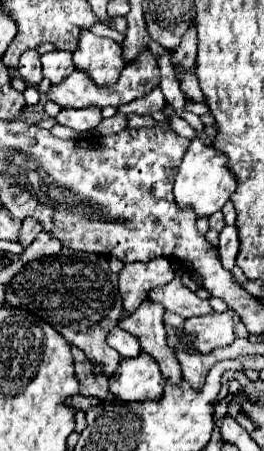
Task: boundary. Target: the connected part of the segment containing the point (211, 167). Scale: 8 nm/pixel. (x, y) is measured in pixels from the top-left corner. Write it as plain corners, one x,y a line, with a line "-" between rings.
193,139
183,157
183,163
179,165
179,173
175,177
173,193
175,193
179,207
191,205
197,217
201,215
209,217
215,211
221,211
221,207
229,201
229,197
235,193
237,187
239,187
239,181
229,169
227,157
221,155
213,145
205,145
201,139

